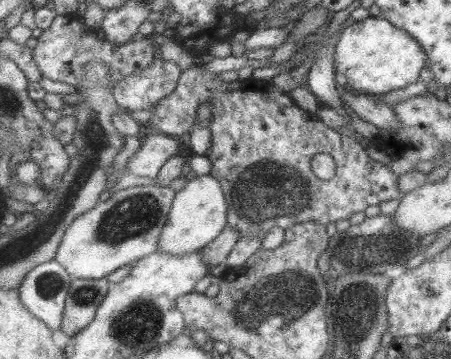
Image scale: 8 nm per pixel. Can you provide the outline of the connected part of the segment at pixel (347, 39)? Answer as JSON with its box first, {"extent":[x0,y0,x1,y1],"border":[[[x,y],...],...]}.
{"extent":[333,16,425,96],"border":[[[381,16],[368,17],[345,26],[339,34],[333,55],[334,72],[339,72],[346,78],[343,85],[345,89],[376,96],[417,81],[425,59],[425,53],[417,41],[403,30],[395,29]]]}

